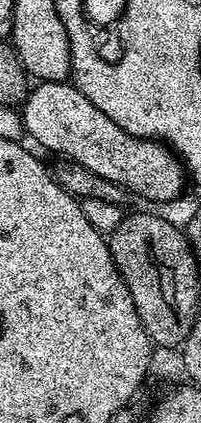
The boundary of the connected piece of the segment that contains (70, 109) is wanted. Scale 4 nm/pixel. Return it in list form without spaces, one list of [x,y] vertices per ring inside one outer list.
[[[70,82],[32,86],[21,104],[21,114],[24,132],[32,135],[45,150],[63,155],[59,157],[77,165],[85,165],[85,169],[97,173],[97,177],[122,185],[132,196],[140,195],[151,203],[171,203],[183,191],[185,168],[166,143],[125,133],[117,121],[109,121],[109,117]]]

